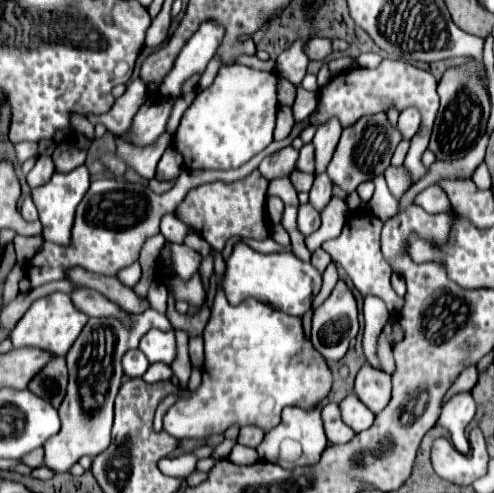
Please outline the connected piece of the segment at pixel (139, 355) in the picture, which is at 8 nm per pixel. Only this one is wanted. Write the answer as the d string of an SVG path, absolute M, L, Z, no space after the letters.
M132 349L132 351L128 351L128 353L124 355L122 367L124 367L124 373L126 373L128 377L142 377L142 375L148 371L150 363L148 363L146 355L144 355L140 349Z

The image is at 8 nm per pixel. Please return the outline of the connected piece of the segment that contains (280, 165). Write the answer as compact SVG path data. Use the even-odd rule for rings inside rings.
M284 147L278 153L264 157L258 171L268 181L278 179L278 177L290 177L290 173L296 171L296 159L298 159L298 151L294 147Z

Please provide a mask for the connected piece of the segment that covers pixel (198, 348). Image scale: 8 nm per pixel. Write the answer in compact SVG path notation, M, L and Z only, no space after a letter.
M202 337L190 339L190 363L196 369L202 369L202 365L204 365L204 343L202 343Z

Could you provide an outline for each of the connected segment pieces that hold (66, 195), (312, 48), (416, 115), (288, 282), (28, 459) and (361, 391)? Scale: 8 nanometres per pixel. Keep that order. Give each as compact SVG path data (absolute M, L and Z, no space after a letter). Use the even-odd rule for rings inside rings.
M74 169L70 173L54 173L46 185L32 189L32 197L34 197L36 209L40 213L40 223L44 227L44 239L46 241L52 241L58 245L70 243L70 229L74 223L74 213L76 213L78 203L86 195L88 187L90 187L88 169Z
M314 37L306 45L306 53L312 61L324 61L332 55L332 39L328 37Z
M408 107L400 113L398 119L398 129L404 135L404 139L412 139L416 135L416 131L420 129L420 111L416 111L414 107Z
M236 243L230 259L226 261L226 275L220 285L224 287L232 305L254 297L272 309L284 311L286 315L304 317L304 313L312 307L314 295L318 295L322 289L322 273L312 263L298 259L294 253L264 255L250 249L246 243Z
M40 447L40 449L36 449L36 451L28 453L28 455L24 455L24 457L20 459L20 463L28 465L30 469L38 469L38 467L42 465L42 457L44 457L44 449Z
M368 363L362 365L358 377L356 377L356 385L354 385L354 393L358 395L358 399L374 413L380 413L390 399L392 393L392 383L390 383L390 375L372 369Z

